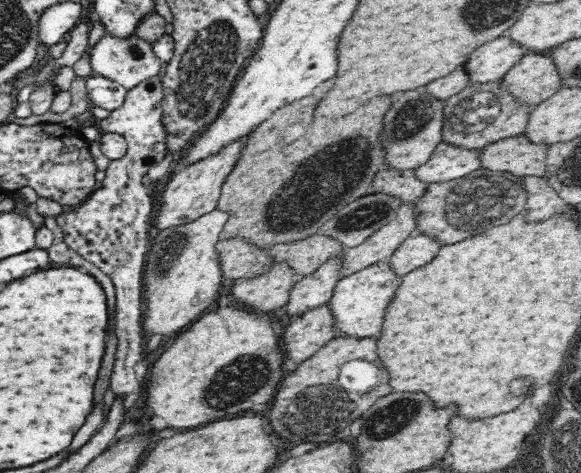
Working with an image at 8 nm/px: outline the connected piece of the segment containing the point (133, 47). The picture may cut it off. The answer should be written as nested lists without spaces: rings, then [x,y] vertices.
[[[105,34],[91,51],[91,67],[98,75],[116,81],[127,90],[134,89],[142,81],[160,75],[162,60],[154,53],[150,43],[142,41],[137,35],[126,41],[118,41],[115,37]]]

